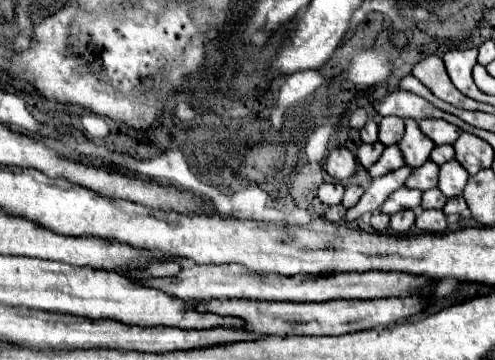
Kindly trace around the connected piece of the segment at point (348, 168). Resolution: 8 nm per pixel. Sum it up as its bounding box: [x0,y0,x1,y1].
[324,146,356,180]

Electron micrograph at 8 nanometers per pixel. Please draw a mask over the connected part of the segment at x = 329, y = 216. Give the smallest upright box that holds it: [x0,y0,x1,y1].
[324,204,346,224]

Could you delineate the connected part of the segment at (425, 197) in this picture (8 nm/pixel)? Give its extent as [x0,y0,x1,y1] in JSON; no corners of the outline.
[420,188,446,210]

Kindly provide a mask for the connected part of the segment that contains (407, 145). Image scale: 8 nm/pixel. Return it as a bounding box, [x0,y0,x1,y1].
[398,118,436,168]

